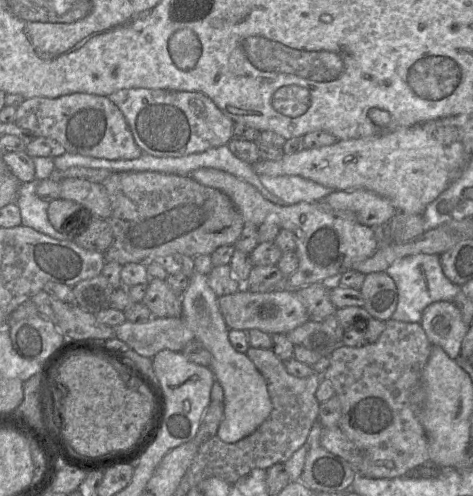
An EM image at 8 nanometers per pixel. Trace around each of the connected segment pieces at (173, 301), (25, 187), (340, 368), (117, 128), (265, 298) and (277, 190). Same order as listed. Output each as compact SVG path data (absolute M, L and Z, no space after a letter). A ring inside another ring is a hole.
M150 278L142 303L154 317L182 317L181 299L171 290L166 280Z
M38 180L20 183L15 203L21 214L21 225L31 227L54 239L73 240L65 234L58 232L51 225L47 216L49 202L37 196L36 185Z
M394 319L386 321L386 328L374 343L361 347L350 347L339 345L329 356L330 365L322 375L324 379L330 381L336 395L341 401L341 416L338 427L346 436L364 453L364 460L360 466L360 475L369 478L395 478L407 475L413 469L429 462L428 439L423 425L419 419L419 410L424 402L424 389L422 386L422 372L428 362L432 350L432 344L429 342L427 335L420 323L402 322Z
M73 93L57 98L32 97L25 99L16 109L16 125L28 129L36 137L47 137L58 141L66 152L110 160L130 160L143 152L136 144L121 110L107 96L88 93Z
M242 287L234 294L218 297L218 307L229 329L243 331L258 329L269 334L288 334L310 319L296 290L255 293Z
M298 175L259 176L262 185L285 204L322 201L334 190Z

